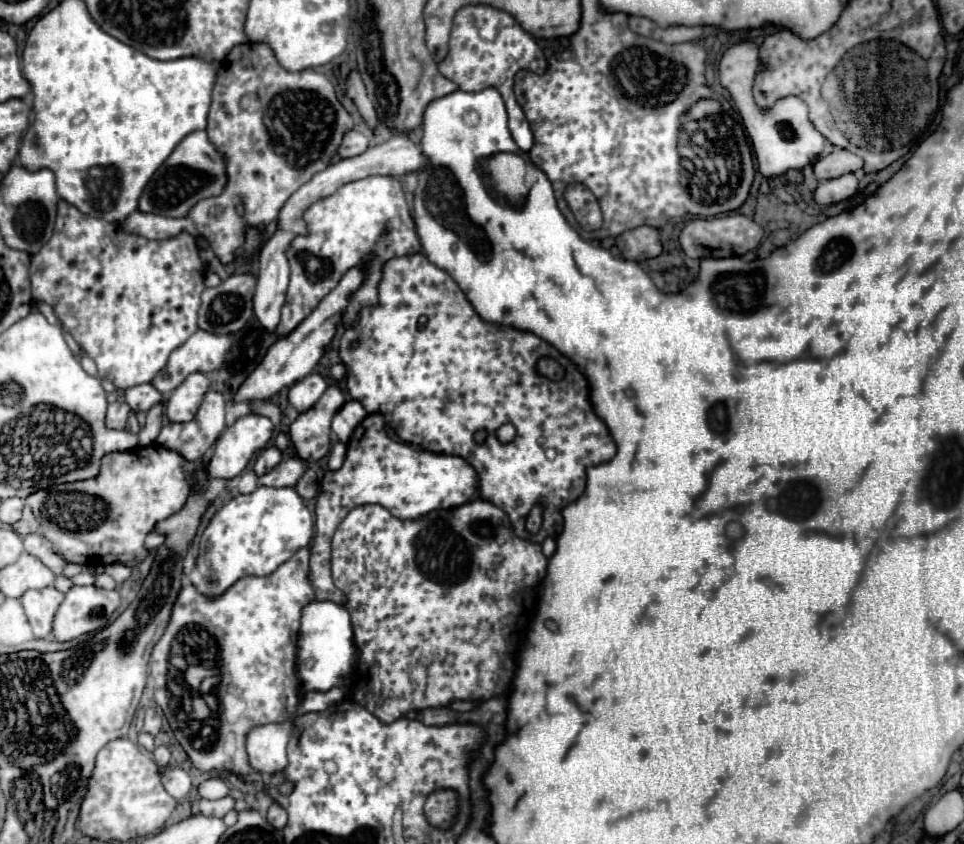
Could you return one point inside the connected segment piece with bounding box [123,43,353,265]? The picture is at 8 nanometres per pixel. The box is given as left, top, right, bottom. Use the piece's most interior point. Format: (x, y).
(276, 129)

